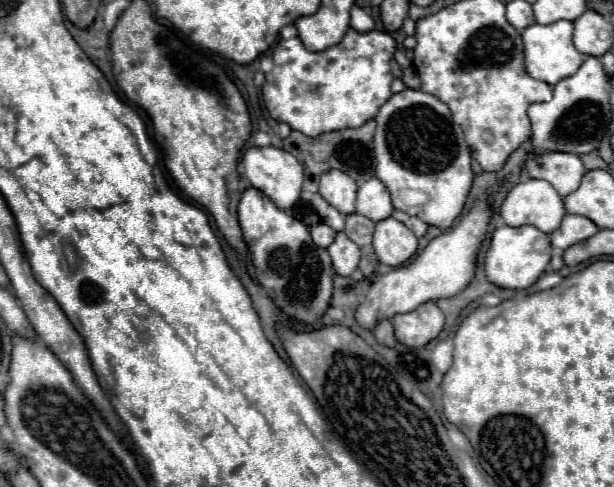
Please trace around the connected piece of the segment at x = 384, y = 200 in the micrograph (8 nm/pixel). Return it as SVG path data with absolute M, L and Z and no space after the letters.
M372 177L358 187L356 213L364 215L372 221L382 221L382 219L390 217L392 211L394 211L394 207L390 201L390 193L378 177Z

